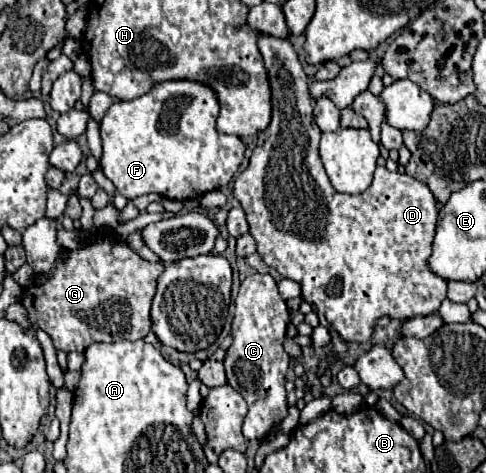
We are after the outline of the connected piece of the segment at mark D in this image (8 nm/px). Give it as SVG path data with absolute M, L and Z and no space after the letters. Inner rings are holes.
M257 34L257 46L259 46L259 52L263 56L263 62L265 62L265 68L267 68L267 74L269 74L269 84L271 84L271 122L265 130L261 130L257 136L257 146L249 158L249 166L245 172L241 172L237 178L235 178L235 184L233 184L233 196L239 200L241 208L245 210L245 218L249 222L249 234L255 238L257 242L257 254L263 258L263 262L271 268L275 268L281 276L285 278L291 278L295 280L299 286L301 286L301 300L309 302L311 306L317 308L317 312L321 312L327 322L339 332L339 336L345 340L345 342L367 342L371 338L371 332L375 328L375 322L381 318L381 316L391 316L391 318L397 318L397 320L407 320L407 318L415 318L415 316L427 316L427 314L433 314L439 304L447 298L447 280L439 278L437 274L433 274L427 266L427 258L431 254L431 242L433 242L433 234L435 234L435 224L437 224L437 214L439 214L439 204L433 196L433 192L429 190L427 184L419 182L417 178L409 176L409 174L401 174L401 172L389 172L385 166L377 166L375 170L375 176L373 176L373 184L361 192L361 194L341 194L341 192L335 192L335 188L331 186L325 170L323 170L323 164L321 164L321 158L319 158L319 138L321 138L321 130L319 126L315 126L313 122L313 102L309 98L309 80L307 80L307 74L303 72L303 66L291 46L291 42L287 38L275 38L275 36L269 36L269 34Z

